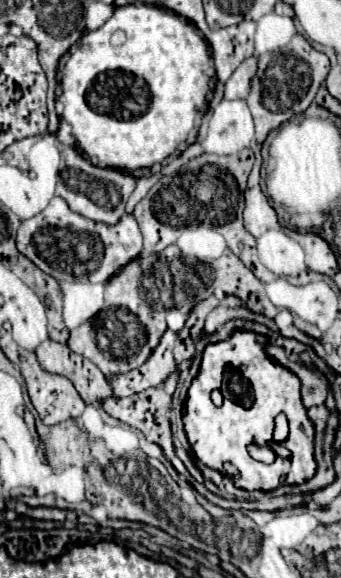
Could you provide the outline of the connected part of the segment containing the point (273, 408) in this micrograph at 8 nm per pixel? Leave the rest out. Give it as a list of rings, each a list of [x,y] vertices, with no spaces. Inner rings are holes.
[[[234,329],[226,341],[208,343],[202,351],[200,371],[194,377],[184,411],[184,429],[198,461],[206,467],[226,473],[240,489],[272,491],[284,483],[302,483],[308,479],[306,467],[300,461],[314,461],[314,425],[310,423],[300,399],[300,379],[276,359],[266,355],[268,337]],[[220,389],[224,401],[216,407],[210,391]],[[284,413],[288,417],[290,433],[284,441],[290,457],[276,457],[272,465],[254,461],[246,445],[266,445],[272,439],[274,417]]]

